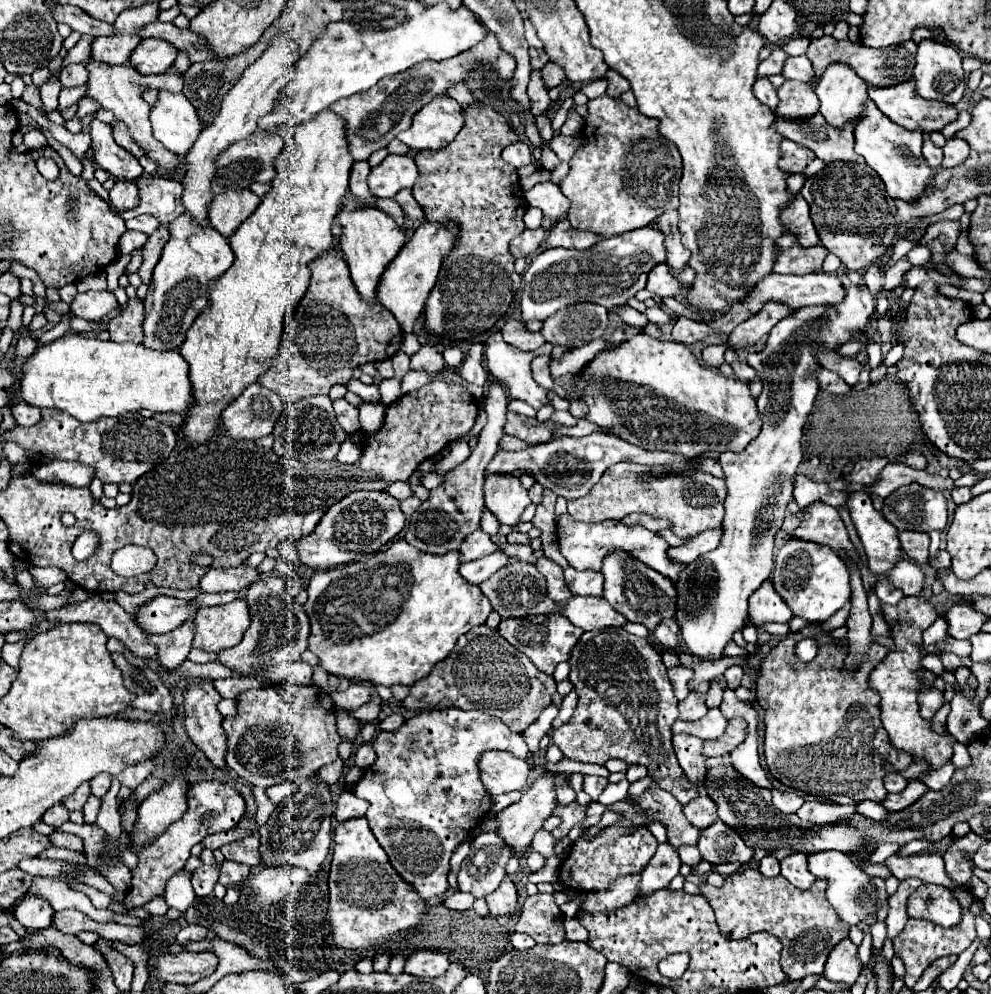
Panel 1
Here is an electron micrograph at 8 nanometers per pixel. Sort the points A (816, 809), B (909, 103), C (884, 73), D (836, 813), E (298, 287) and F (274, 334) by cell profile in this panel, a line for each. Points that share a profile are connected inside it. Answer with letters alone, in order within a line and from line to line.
A D
B
C
E F

